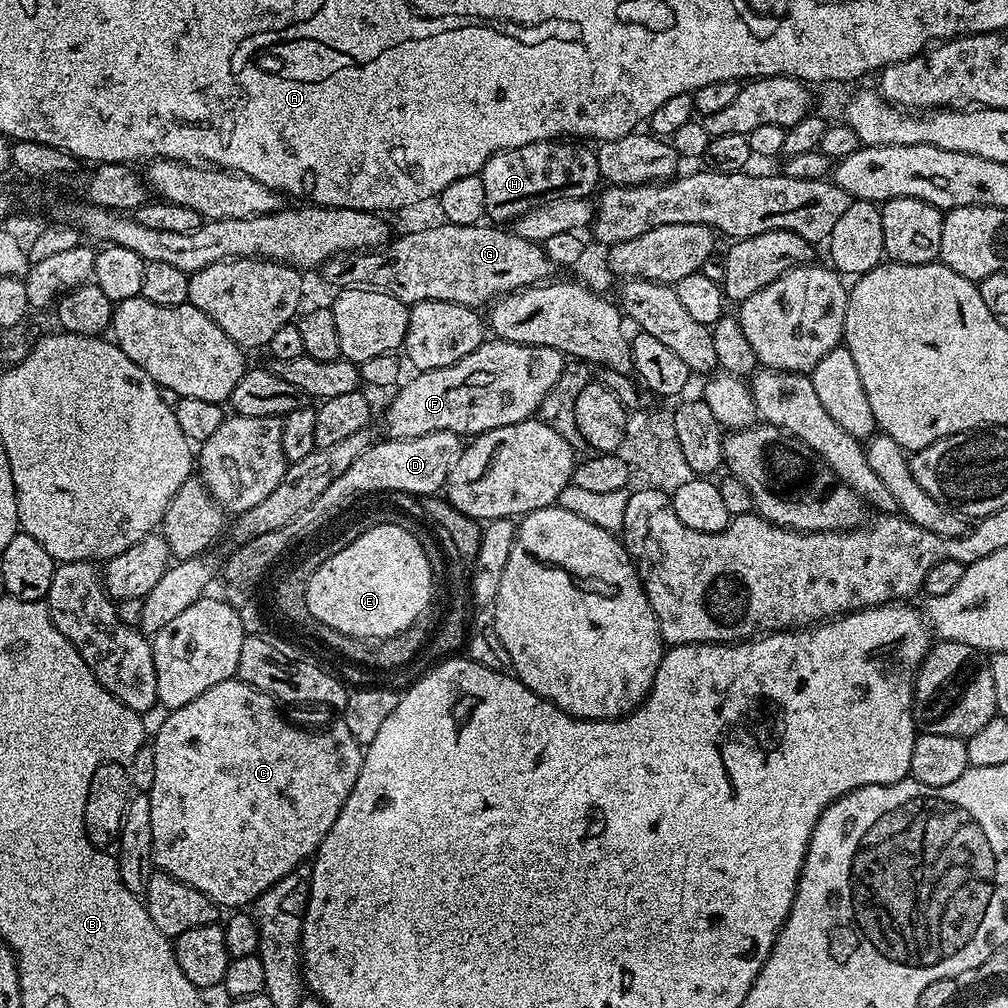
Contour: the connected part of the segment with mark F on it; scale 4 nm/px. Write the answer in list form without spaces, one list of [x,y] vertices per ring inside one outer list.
[[[499,338],[485,339],[484,343],[478,346],[478,350],[466,354],[466,358],[454,362],[454,366],[416,372],[413,380],[405,379],[395,389],[396,397],[388,404],[387,435],[393,440],[405,440],[431,432],[455,432],[461,438],[471,438],[498,426],[510,426],[535,417],[540,403],[562,374],[565,363],[564,353],[550,346],[519,344]]]

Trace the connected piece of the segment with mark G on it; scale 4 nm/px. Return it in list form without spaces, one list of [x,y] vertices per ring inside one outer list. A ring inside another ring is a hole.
[[[484,222],[470,226],[439,223],[433,228],[408,232],[397,240],[396,237],[389,239],[387,244],[378,248],[334,254],[325,264],[320,265],[319,275],[324,275],[325,282],[333,284],[333,289],[336,290],[369,288],[371,292],[390,294],[409,306],[427,300],[441,300],[477,310],[483,309],[483,304],[491,305],[507,293],[531,288],[534,284],[547,281],[553,275],[551,272],[554,272],[554,266],[544,253],[543,247],[526,238],[518,238],[518,234],[514,234],[507,227],[489,226]]]

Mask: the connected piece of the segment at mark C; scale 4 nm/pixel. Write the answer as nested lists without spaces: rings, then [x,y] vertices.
[[[238,678],[218,682],[218,686],[210,686],[206,694],[198,694],[194,702],[186,702],[186,706],[171,709],[156,732],[156,741],[151,741],[150,744],[154,750],[154,782],[151,788],[147,789],[146,795],[150,802],[152,863],[159,871],[194,886],[194,890],[206,894],[221,909],[240,910],[251,905],[270,886],[274,886],[274,882],[290,874],[299,864],[315,857],[322,838],[326,838],[350,790],[354,790],[354,782],[364,761],[361,744],[356,741],[354,734],[350,734],[349,728],[343,722],[330,725],[325,732],[311,732],[308,728],[291,724],[276,707],[278,704],[273,697],[267,696],[262,690],[251,688]]]

